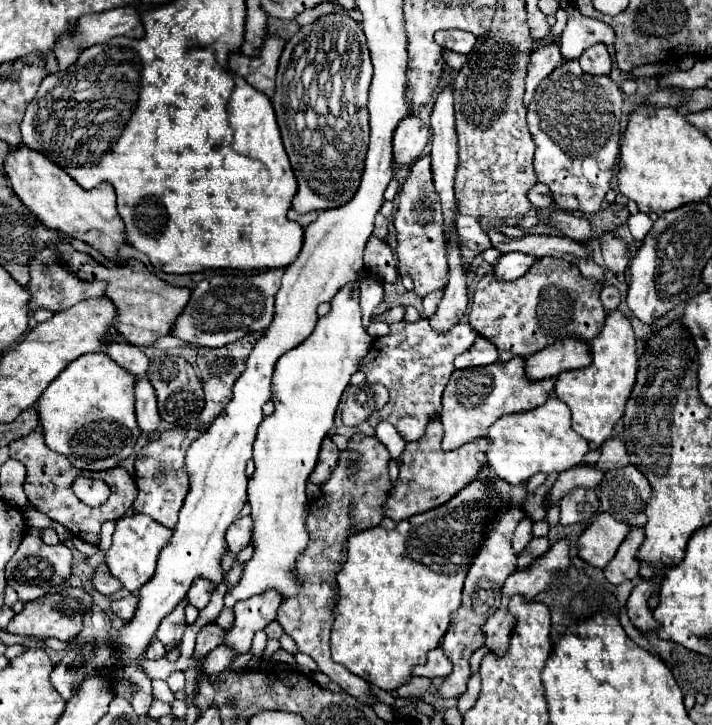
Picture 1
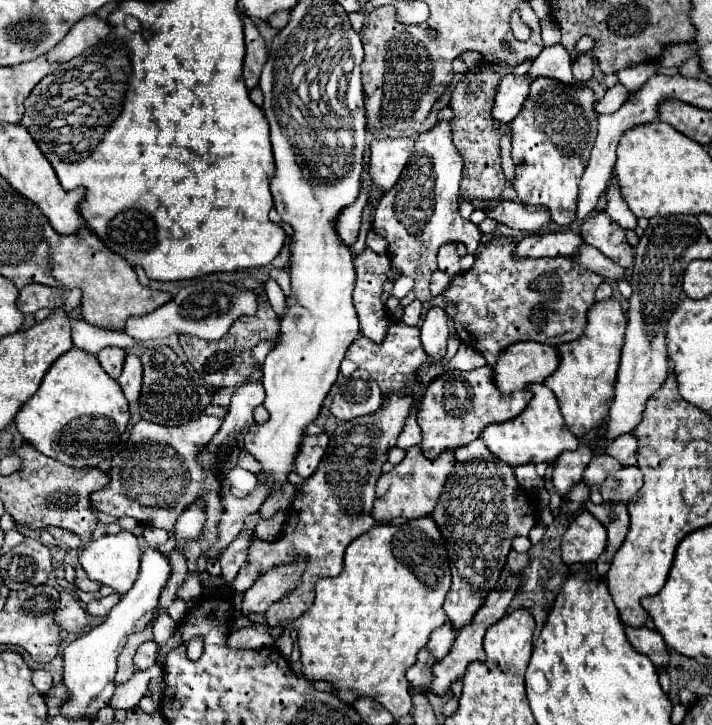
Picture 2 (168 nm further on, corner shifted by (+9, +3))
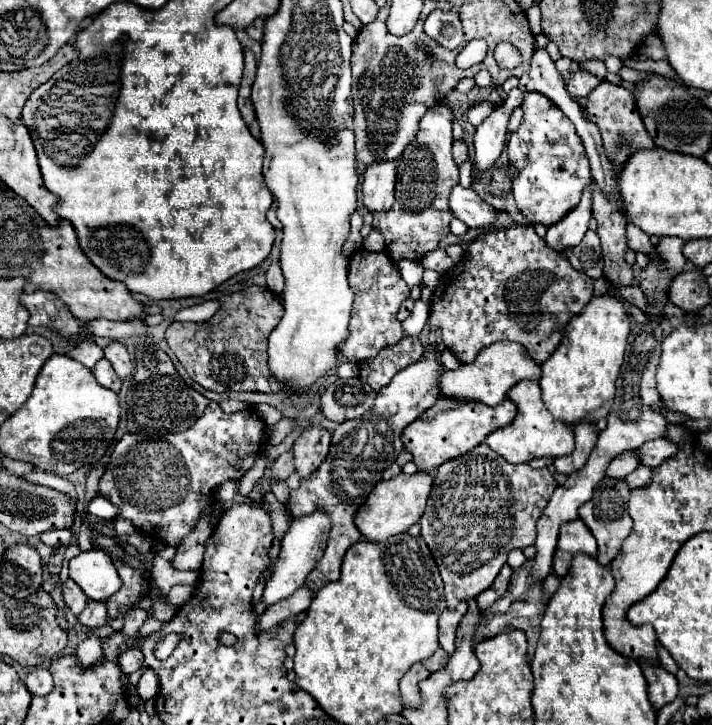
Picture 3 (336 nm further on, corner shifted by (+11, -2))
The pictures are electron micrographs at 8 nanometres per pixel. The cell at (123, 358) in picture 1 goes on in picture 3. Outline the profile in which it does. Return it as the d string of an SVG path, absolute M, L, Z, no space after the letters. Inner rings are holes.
M101 358L101 360L97 362L93 374L95 374L95 378L97 378L97 382L99 382L101 386L105 386L105 388L109 388L109 390L113 390L113 392L119 392L121 380L119 380L119 376L113 372L113 366L109 364L109 360Z

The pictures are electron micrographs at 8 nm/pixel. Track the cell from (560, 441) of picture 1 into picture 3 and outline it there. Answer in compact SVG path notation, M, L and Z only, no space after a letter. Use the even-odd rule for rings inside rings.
M519 382L515 384L509 392L507 398L511 402L515 402L517 406L517 416L511 424L491 432L485 442L497 452L501 454L507 462L513 464L521 464L521 462L529 462L533 458L541 458L541 456L565 456L569 452L573 452L575 448L575 440L573 440L573 428L565 428L565 424L561 424L561 420L557 420L555 416L549 416L549 410L545 408L543 400L541 400L541 388L539 382Z

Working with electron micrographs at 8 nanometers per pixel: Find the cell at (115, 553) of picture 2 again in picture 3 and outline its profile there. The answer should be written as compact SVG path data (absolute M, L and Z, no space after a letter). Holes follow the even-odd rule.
M87 550L69 560L69 578L89 600L103 602L121 588L121 578L103 550Z

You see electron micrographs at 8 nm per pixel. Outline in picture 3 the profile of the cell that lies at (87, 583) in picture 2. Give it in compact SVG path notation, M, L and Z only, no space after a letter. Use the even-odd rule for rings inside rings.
M67 580L67 582L63 582L63 602L77 616L85 608L87 598L83 596L81 588L73 580Z

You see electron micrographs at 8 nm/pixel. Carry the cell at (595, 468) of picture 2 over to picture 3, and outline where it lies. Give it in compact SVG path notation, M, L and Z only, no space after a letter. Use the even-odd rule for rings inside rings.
M637 450L623 452L621 456L617 456L617 458L609 464L607 476L611 476L611 478L625 478L625 476L629 476L629 472L633 472L639 464L641 464L641 460L639 460L639 452L637 452Z

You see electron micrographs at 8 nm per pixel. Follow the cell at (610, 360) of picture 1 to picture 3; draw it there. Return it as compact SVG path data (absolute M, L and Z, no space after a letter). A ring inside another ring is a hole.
M595 296L577 316L565 326L563 342L553 356L541 364L541 392L547 410L573 426L577 420L587 420L597 408L599 418L607 416L615 396L615 380L623 364L623 352L631 330L631 318L623 302L613 296Z

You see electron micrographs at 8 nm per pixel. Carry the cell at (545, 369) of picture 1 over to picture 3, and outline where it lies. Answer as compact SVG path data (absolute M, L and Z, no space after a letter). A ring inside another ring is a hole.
M497 342L483 348L473 364L461 364L457 370L441 370L439 394L459 402L481 402L487 406L497 406L505 400L509 388L521 380L539 380L541 368L525 354L525 348L517 342Z

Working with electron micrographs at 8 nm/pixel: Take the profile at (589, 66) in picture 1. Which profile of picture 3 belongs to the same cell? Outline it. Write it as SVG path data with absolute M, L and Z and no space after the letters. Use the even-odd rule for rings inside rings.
M577 70L571 74L571 78L567 82L567 90L575 100L579 100L579 98L585 98L599 84L601 84L601 78L597 78L595 74L591 74L587 70Z

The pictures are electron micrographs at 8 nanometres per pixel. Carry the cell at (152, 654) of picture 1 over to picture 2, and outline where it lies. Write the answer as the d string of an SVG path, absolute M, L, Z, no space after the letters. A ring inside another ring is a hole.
M145 641L137 647L137 653L133 657L135 669L139 671L147 671L149 667L155 665L155 657L157 657L157 645L153 641Z

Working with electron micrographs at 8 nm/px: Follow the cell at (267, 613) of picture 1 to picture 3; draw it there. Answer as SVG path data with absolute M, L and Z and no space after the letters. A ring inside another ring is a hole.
M321 510L313 512L309 516L293 518L293 522L289 524L289 530L283 536L281 554L275 560L273 576L271 576L271 580L267 582L267 586L263 590L263 600L267 604L275 604L275 602L291 596L301 584L305 584L307 574L315 568L315 564L323 556L323 550L325 550L325 544L327 544L327 536L329 536L329 528L331 528L331 520Z

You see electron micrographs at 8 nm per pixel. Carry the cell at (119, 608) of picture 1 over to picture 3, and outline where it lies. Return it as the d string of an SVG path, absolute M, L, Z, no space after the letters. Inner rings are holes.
M89 600L85 610L79 614L79 622L83 626L89 626L89 628L97 628L97 626L103 626L107 622L107 606L105 602L93 602Z

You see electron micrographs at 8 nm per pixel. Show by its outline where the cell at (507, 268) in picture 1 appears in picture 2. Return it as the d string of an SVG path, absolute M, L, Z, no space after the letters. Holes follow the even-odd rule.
M545 231L525 237L517 243L513 255L515 259L539 259L539 257L569 257L581 247L583 239L575 231Z

